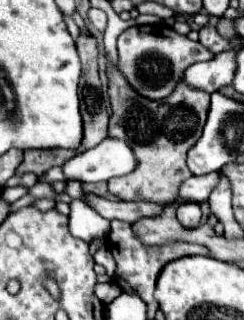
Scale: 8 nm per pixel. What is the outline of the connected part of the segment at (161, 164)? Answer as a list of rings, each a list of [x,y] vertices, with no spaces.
[[[107,64],[107,80],[113,110],[109,120],[109,138],[129,142],[137,158],[137,168],[133,172],[109,180],[109,192],[125,202],[155,202],[155,204],[173,202],[179,194],[181,184],[189,176],[193,176],[185,164],[185,154],[189,146],[193,146],[193,142],[197,142],[197,138],[201,136],[209,110],[209,94],[205,90],[189,86],[181,78],[167,98],[159,102],[149,100],[131,88],[119,66],[111,64]]]

